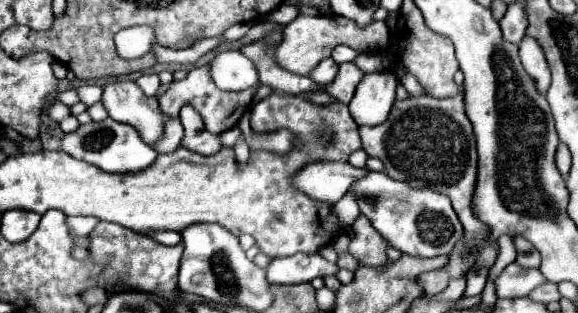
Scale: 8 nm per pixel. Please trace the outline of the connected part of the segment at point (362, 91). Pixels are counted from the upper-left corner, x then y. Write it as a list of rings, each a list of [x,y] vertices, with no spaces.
[[[390,71],[366,73],[350,101],[350,113],[358,125],[384,123],[396,99],[396,77]]]

